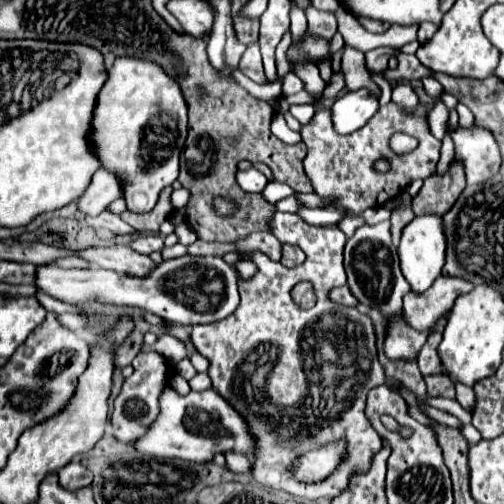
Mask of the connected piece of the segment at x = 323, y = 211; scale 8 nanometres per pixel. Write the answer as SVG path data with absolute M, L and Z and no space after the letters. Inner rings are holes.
M301 206L301 212L297 212L297 216L303 218L307 224L315 224L315 226L339 224L343 220L339 212L331 212L329 208L309 208L309 206Z

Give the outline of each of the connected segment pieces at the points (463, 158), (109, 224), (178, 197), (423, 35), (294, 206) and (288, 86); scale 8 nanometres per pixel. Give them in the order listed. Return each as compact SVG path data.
M447 126L447 136L455 144L455 162L461 162L465 168L467 184L481 184L495 176L501 166L499 148L491 132L483 128L451 128Z
M101 212L99 216L87 216L85 218L87 220L87 224L91 226L91 228L107 228L107 230L111 230L113 234L133 234L135 230L127 224L127 222L123 222L117 214L111 214L111 212Z
M186 188L173 190L171 194L171 202L176 210L188 203L190 192Z
M424 22L422 23L417 32L418 41L420 43L425 43L426 41L430 40L433 35L437 32L440 26L437 26L431 22Z
M285 198L285 200L279 200L279 202L275 202L275 208L279 210L279 212L297 212L299 210L299 206L301 206L301 202L297 200L297 198Z
M285 74L283 76L283 94L297 94L299 90L303 90L303 82L293 74Z

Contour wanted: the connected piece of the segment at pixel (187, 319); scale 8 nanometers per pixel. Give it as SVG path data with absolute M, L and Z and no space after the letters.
M191 256L165 260L157 264L147 276L119 274L115 270L89 268L89 270L63 270L55 264L37 268L37 286L67 304L113 304L113 306L137 306L167 322L181 326L197 326L223 320L239 306L237 272L231 264L219 256Z

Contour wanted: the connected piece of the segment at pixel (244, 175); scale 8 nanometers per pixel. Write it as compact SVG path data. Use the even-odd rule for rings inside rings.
M253 166L247 170L237 172L237 184L245 192L261 192L267 184L267 178Z

